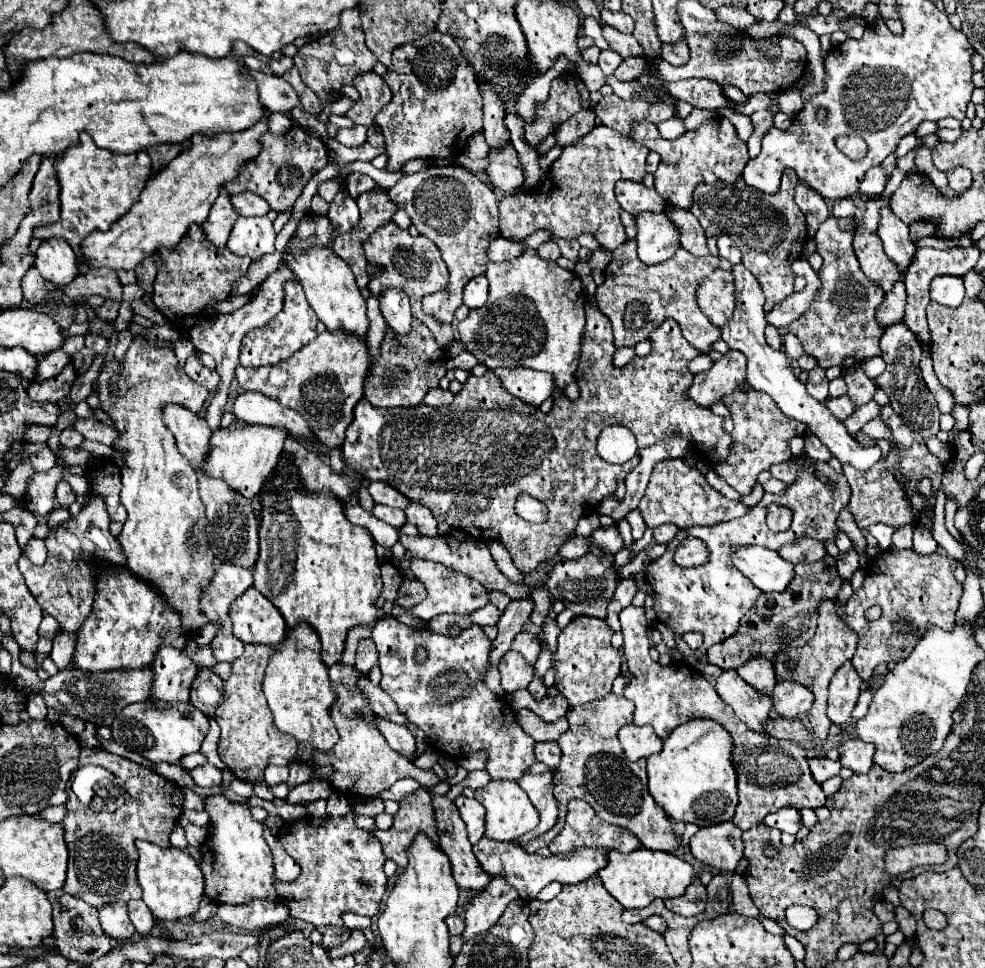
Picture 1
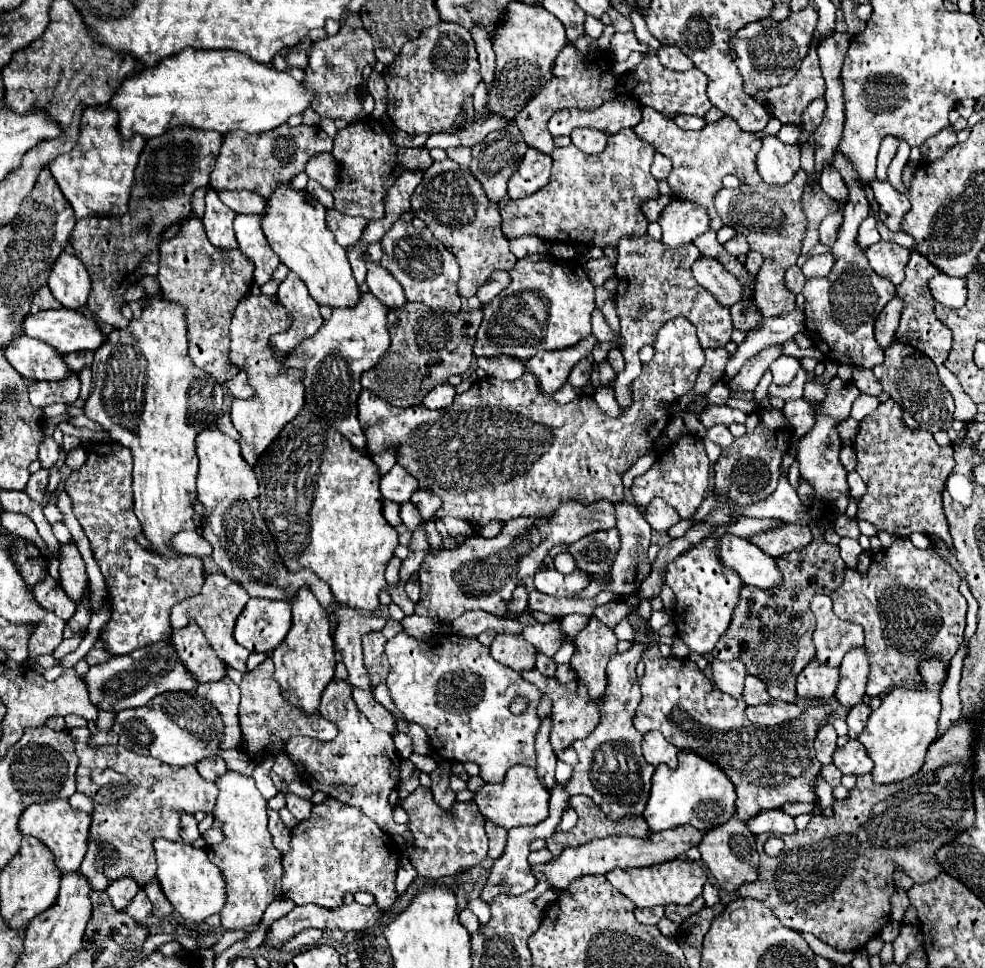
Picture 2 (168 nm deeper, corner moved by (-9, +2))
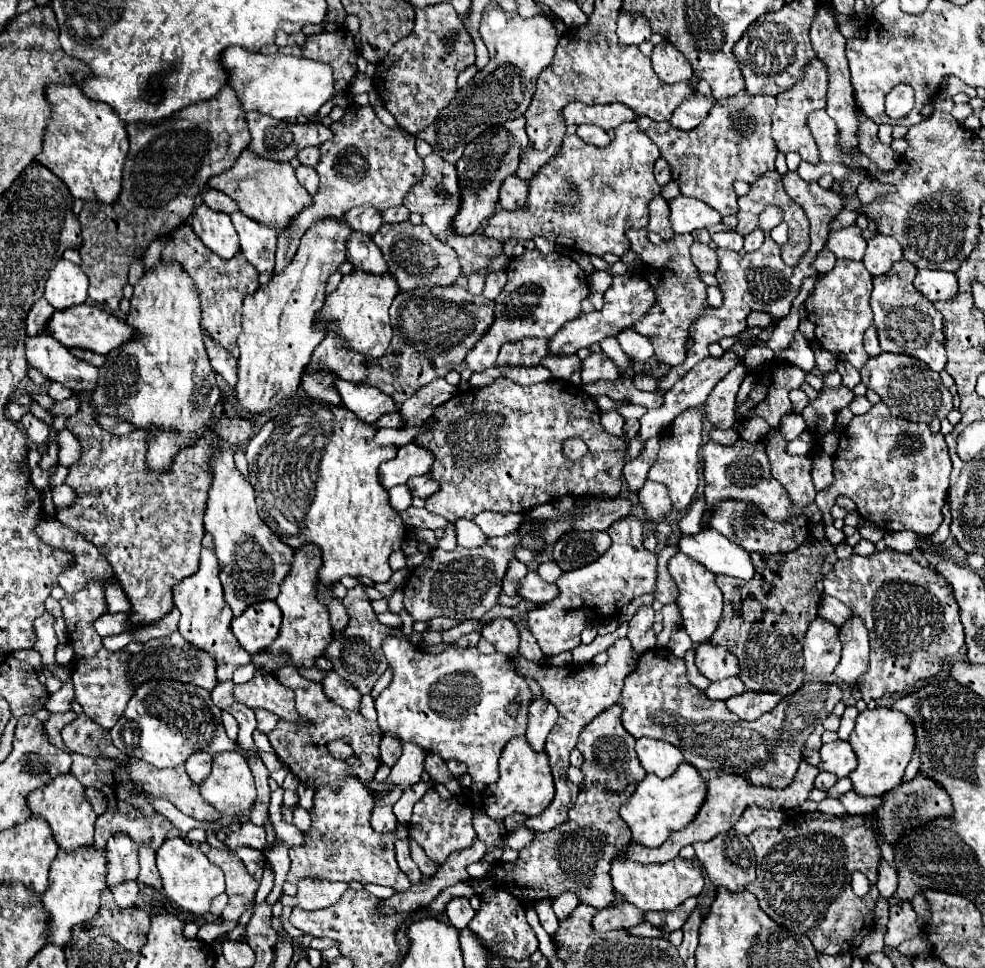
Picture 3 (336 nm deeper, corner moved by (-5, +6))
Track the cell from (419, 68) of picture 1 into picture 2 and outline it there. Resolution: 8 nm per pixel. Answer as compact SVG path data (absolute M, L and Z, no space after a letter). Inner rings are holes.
M440 21L438 25L422 31L418 39L412 39L402 47L396 61L384 69L384 79L388 85L388 115L398 129L402 129L408 135L454 133L454 121L462 113L462 103L474 95L474 89L480 83L478 53L474 51L474 39L464 27Z

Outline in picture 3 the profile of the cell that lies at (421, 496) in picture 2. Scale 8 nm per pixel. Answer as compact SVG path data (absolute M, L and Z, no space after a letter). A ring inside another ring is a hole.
M420 475L408 481L408 487L412 491L412 495L420 497L420 499L428 499L430 495L434 495L438 491L438 481L434 481L430 475Z

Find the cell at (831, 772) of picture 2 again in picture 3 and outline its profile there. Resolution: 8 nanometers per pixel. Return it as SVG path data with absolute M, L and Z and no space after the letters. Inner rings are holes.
M822 771L822 773L818 773L818 777L816 777L816 781L814 781L814 787L828 791L828 789L832 789L832 787L836 785L836 781L838 781L838 777Z

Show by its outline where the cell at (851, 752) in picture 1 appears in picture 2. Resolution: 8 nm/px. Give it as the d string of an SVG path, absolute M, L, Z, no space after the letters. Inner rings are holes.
M852 739L844 747L836 749L834 765L842 773L852 773L852 775L864 775L864 773L870 773L874 769L874 763L870 763L866 749L862 749L860 743L852 741Z

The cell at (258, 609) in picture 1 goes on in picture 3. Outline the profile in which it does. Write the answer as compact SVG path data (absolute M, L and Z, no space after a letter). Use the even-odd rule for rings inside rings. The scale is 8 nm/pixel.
M262 601L254 607L248 607L240 617L232 621L232 633L240 645L250 653L264 651L278 635L280 629L280 609L274 601Z

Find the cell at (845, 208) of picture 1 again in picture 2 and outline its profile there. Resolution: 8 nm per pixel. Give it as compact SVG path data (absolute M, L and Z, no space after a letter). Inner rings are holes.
M832 165L822 171L820 186L824 193L830 195L832 199L836 199L840 203L846 203L846 199L848 199L846 183L844 183L844 179L838 175L838 171Z

